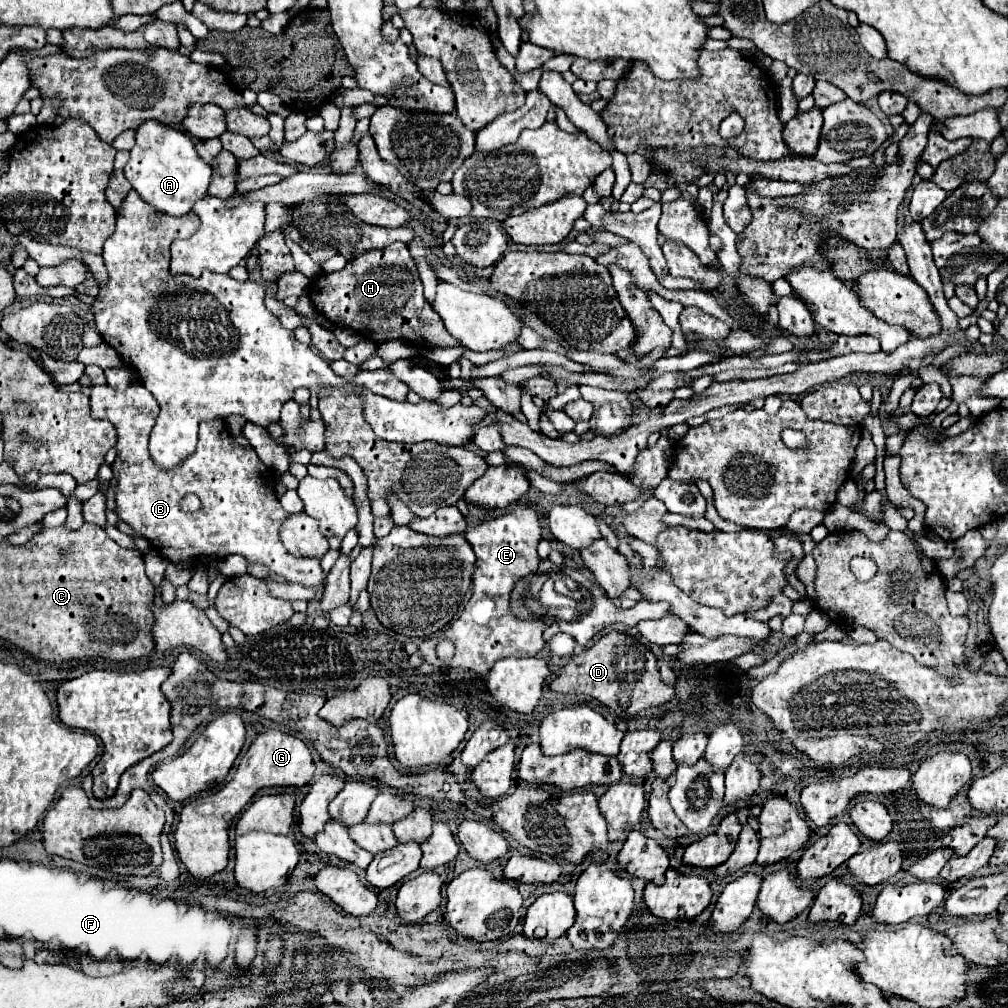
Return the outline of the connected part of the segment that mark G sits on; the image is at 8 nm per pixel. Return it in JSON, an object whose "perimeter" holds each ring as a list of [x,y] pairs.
{"perimeter":[[[267,728],[253,740],[231,782],[227,782],[217,794],[195,798],[183,808],[181,822],[173,832],[179,860],[195,878],[209,878],[215,872],[221,872],[229,860],[229,826],[253,794],[265,786],[305,786],[313,780],[313,774],[315,762],[311,748],[293,734]]]}

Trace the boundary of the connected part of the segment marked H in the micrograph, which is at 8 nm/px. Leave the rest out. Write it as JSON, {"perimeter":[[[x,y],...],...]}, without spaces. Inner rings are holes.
{"perimeter":[[[393,242],[381,250],[369,250],[349,260],[339,272],[315,276],[309,284],[309,296],[315,308],[335,326],[351,328],[377,344],[403,340],[415,346],[433,348],[459,346],[459,340],[447,332],[443,320],[425,300],[417,268],[411,260],[409,248],[403,242]]]}

